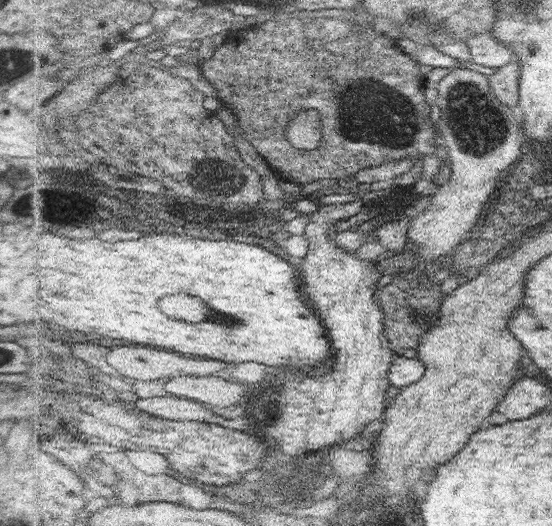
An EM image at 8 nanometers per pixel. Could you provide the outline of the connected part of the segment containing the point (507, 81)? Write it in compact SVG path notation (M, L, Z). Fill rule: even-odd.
M513 56L505 67L489 77L496 96L509 107L518 105L519 71L519 61Z

